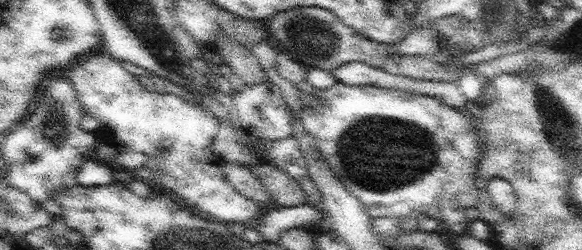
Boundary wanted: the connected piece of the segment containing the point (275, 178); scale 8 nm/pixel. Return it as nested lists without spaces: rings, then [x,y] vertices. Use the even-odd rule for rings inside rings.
[[[262,162],[259,164],[243,164],[251,169],[251,173],[261,179],[261,183],[269,190],[275,205],[282,207],[297,207],[305,204],[308,194],[299,182],[277,165]]]

